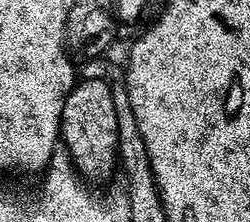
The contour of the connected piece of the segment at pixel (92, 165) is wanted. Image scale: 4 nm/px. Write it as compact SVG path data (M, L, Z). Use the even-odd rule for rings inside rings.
M106 78L83 79L76 82L75 86L67 94L67 100L63 106L63 116L59 122L59 133L62 146L67 146L64 147L66 154L70 155L71 163L84 180L107 179L114 171L117 171L119 157L117 114L113 107L111 84Z

